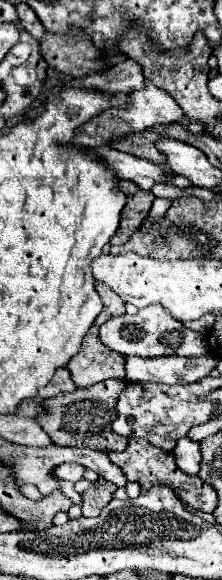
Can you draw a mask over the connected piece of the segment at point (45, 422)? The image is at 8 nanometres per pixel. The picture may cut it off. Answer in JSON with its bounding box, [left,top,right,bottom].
[35,380,127,452]

